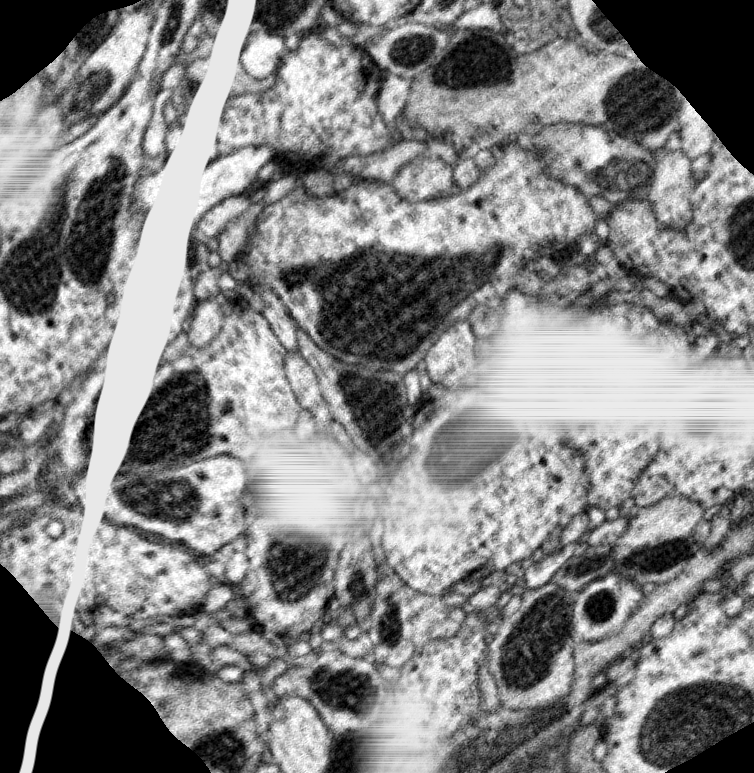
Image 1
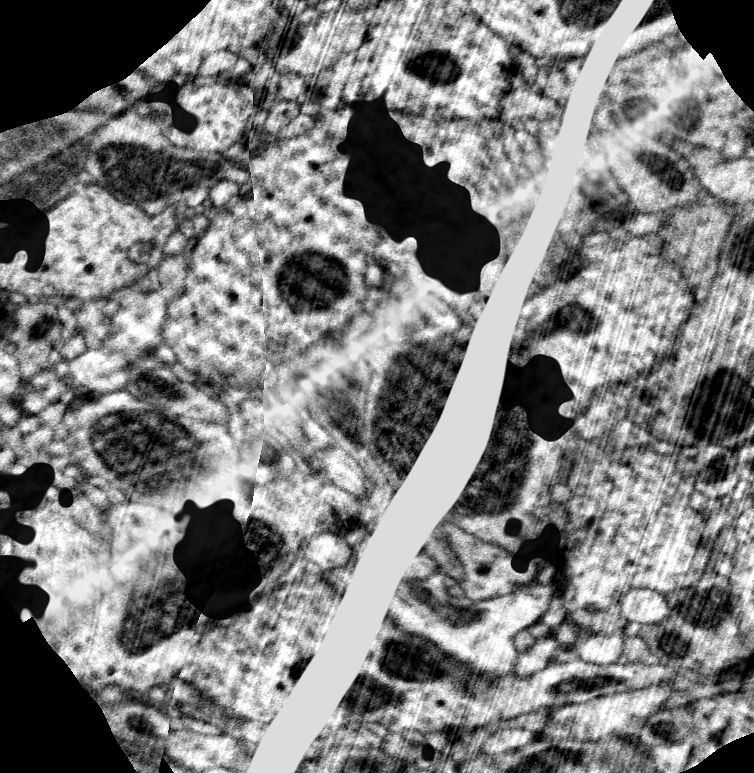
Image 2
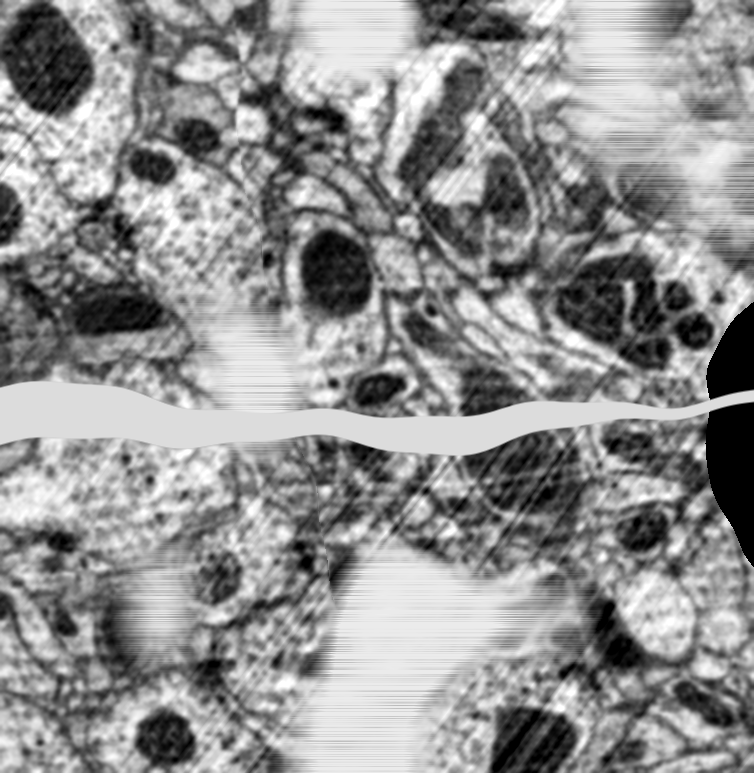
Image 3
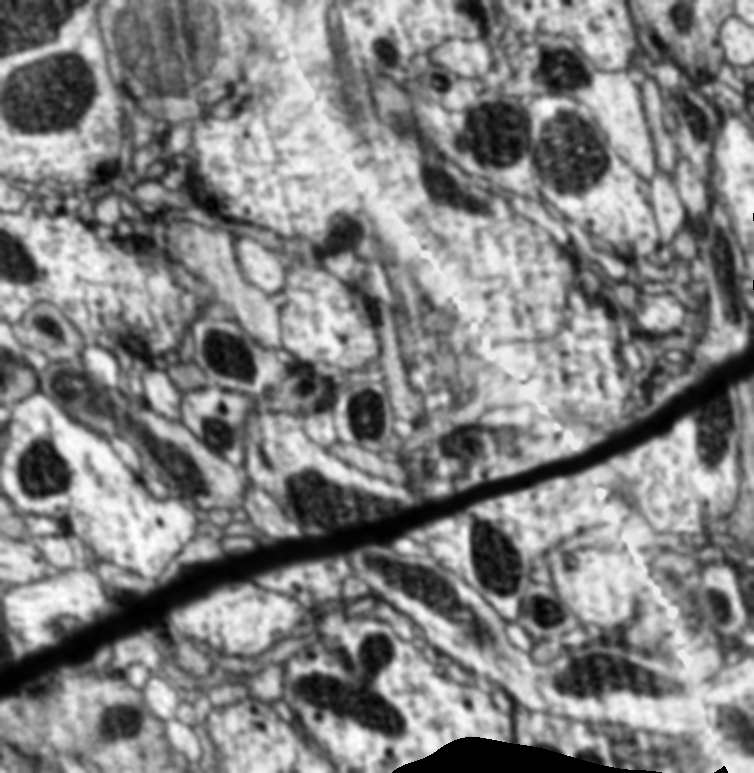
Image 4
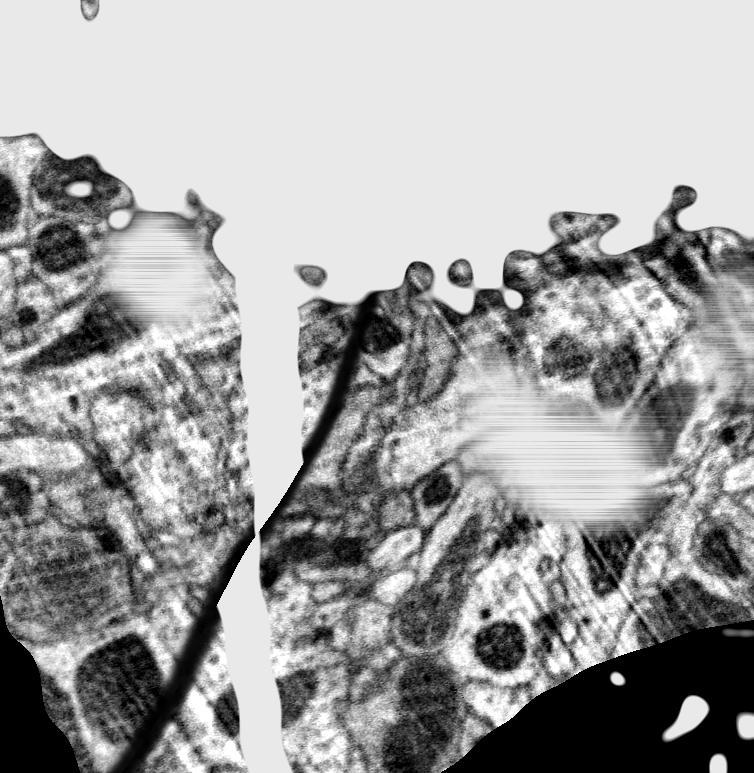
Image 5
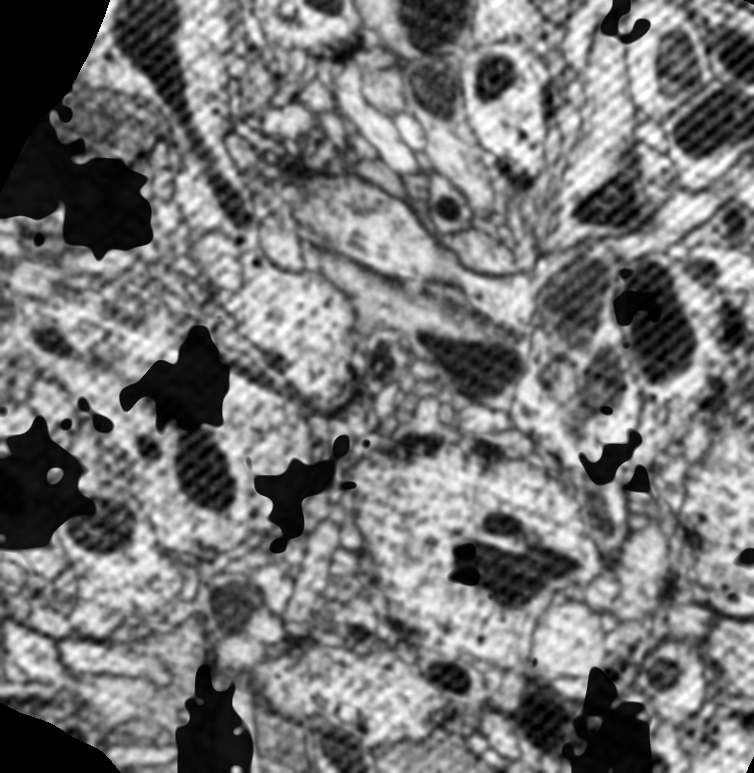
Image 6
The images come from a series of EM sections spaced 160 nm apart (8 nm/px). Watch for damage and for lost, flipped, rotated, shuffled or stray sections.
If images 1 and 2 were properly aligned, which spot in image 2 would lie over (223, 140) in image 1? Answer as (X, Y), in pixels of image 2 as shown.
(562, 621)

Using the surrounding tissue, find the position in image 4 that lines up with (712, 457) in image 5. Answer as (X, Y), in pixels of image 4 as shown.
(189, 647)

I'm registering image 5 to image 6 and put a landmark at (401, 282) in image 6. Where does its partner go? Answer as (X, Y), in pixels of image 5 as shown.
(388, 424)

